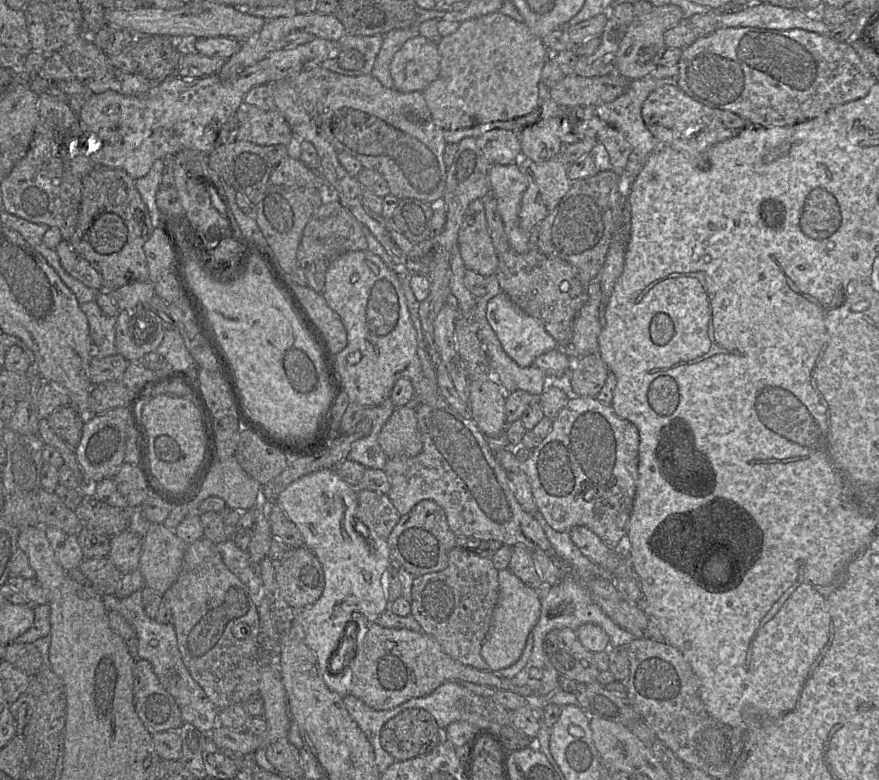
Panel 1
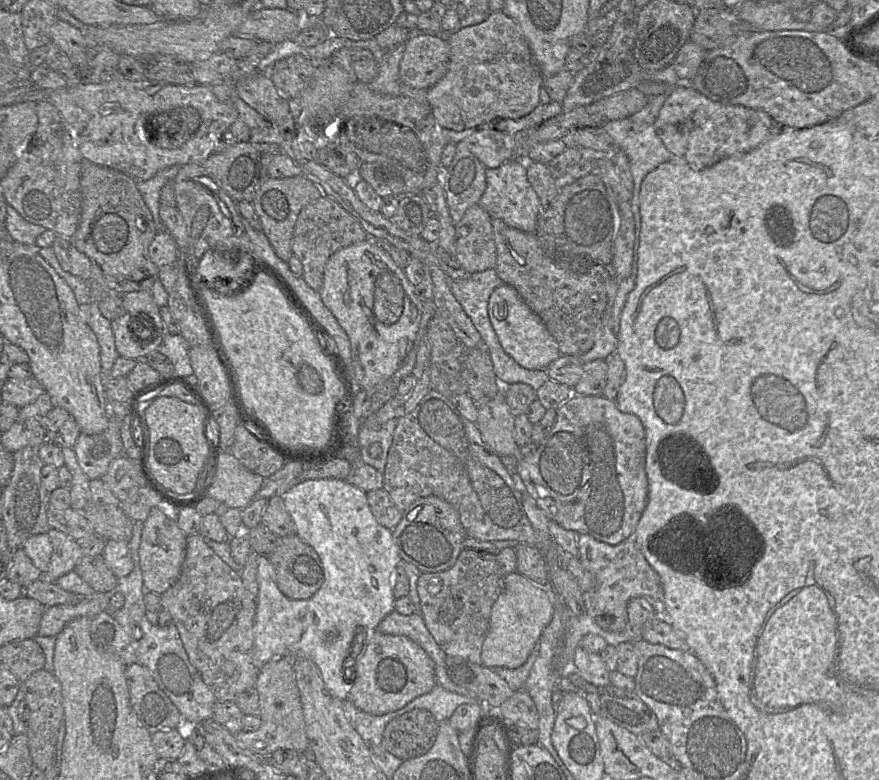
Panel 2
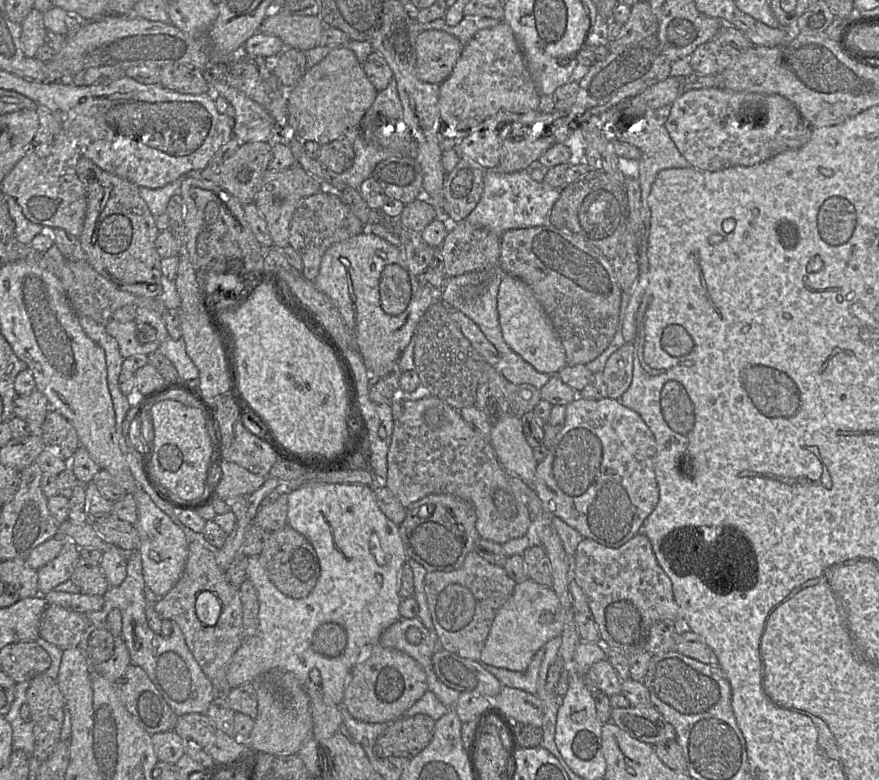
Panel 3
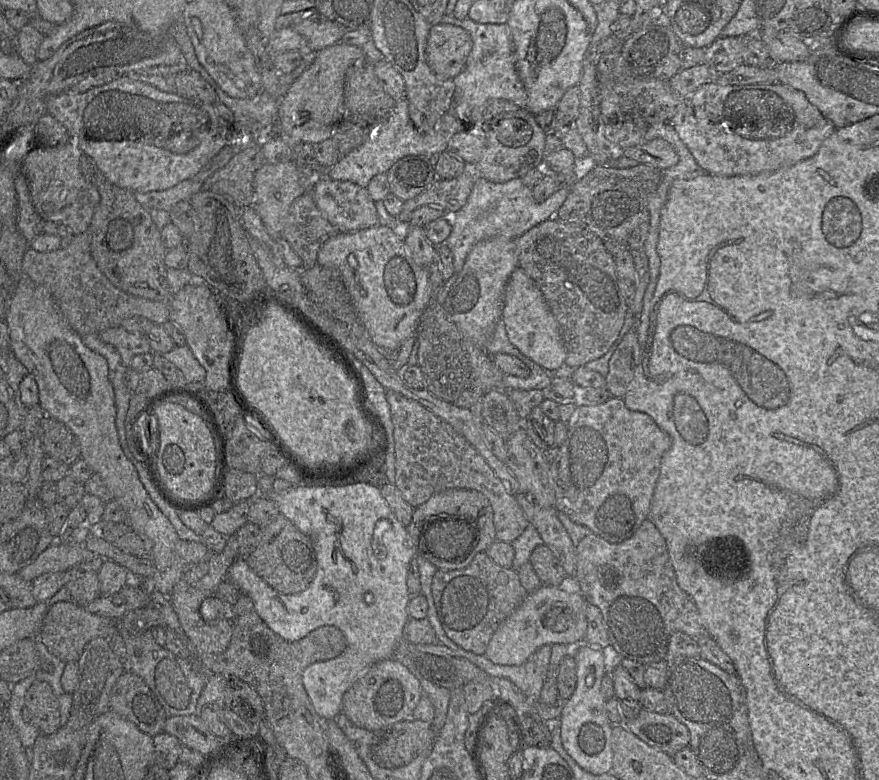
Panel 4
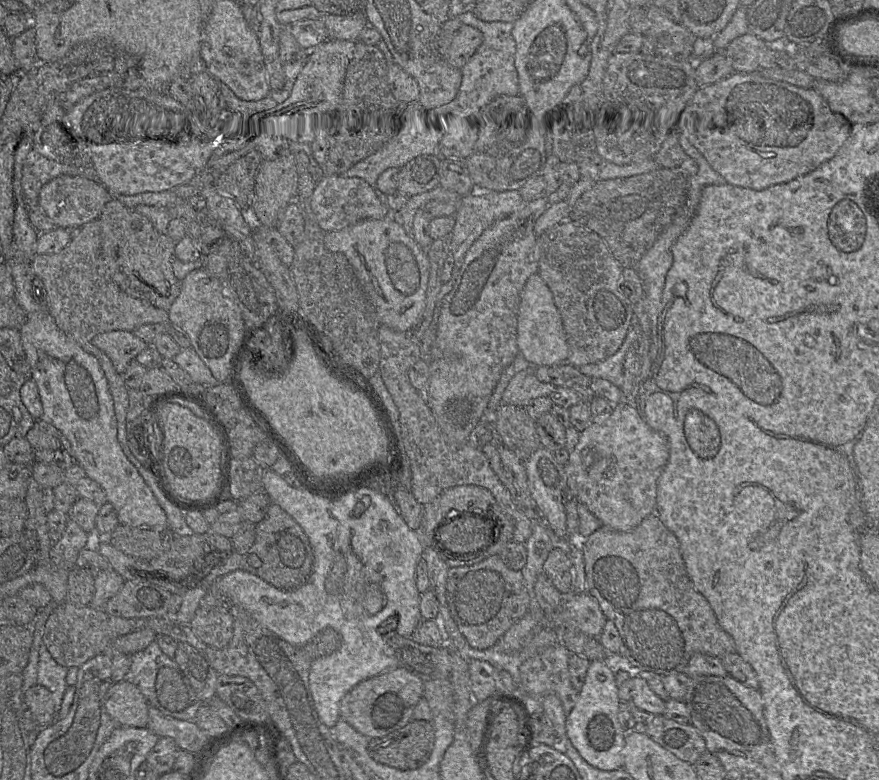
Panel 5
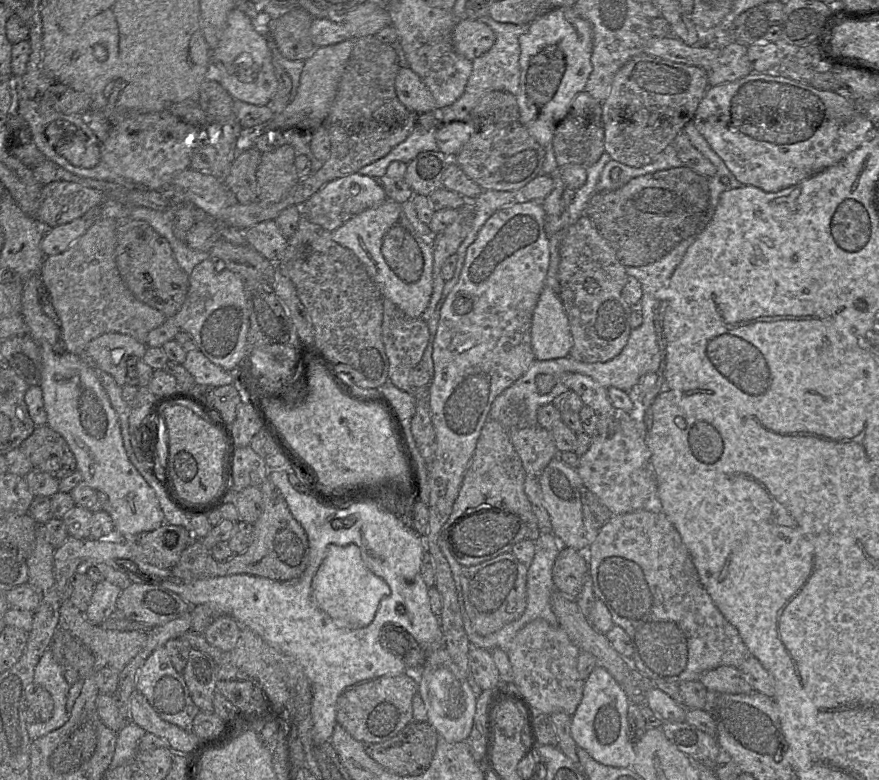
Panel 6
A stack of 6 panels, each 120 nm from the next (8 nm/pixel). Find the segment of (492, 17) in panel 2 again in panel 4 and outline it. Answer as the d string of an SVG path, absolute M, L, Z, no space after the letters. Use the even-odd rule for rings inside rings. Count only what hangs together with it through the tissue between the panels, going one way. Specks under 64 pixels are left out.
M512 40L512 50L510 51L496 51L490 55L485 56L483 59L479 60L476 63L472 63L472 64L467 64L464 69L453 78L453 82L455 85L455 90L454 90L454 94L453 94L453 109L454 109L454 114L457 116L457 118L459 120L461 120L464 124L466 125L473 125L477 122L479 122L482 118L482 115L484 113L484 110L487 106L487 104L489 103L489 100L492 99L504 99L504 100L508 100L514 104L516 104L519 108L526 108L526 104L527 104L527 93L526 90L524 88L524 85L522 83L522 81L519 78L519 75L517 73L516 67L515 67L515 60L514 60L514 52L513 52L513 40Z

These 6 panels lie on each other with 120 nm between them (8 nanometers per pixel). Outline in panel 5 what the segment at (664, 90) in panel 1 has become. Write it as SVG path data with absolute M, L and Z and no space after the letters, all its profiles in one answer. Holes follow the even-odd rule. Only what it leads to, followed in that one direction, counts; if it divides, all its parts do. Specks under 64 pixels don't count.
M758 71L747 74L735 72L714 84L700 88L683 116L682 129L689 134L695 147L712 169L722 175L729 184L762 190L803 176L833 158L849 137L852 125L843 115L833 112L827 101L814 88L802 88L783 81L769 79Z

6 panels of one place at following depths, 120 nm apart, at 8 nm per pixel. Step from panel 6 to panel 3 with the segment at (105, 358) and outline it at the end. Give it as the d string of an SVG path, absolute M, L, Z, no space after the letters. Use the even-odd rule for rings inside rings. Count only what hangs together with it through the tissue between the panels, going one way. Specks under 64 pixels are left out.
M111 319L105 324L105 329L117 341L120 354L124 359L137 354L149 355L160 345L160 342L155 339L156 329L147 331L146 336L142 336L142 331L137 331L134 320L119 322Z

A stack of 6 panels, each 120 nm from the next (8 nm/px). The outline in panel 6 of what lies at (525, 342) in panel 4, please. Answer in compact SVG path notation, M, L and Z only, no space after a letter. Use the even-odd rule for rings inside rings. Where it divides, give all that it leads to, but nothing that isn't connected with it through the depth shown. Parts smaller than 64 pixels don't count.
M546 285L533 313L531 344L537 360L566 357L572 348L569 321L559 294Z

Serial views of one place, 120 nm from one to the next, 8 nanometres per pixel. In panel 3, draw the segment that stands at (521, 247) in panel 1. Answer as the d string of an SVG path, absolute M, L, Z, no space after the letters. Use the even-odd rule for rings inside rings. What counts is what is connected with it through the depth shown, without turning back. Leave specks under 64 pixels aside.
M498 169L485 170L484 190L479 202L465 221L479 228L485 228L501 236L510 229L522 229L548 224L549 214L560 196L560 189L550 188L543 182L536 182L530 176L529 169L513 173L504 173Z

